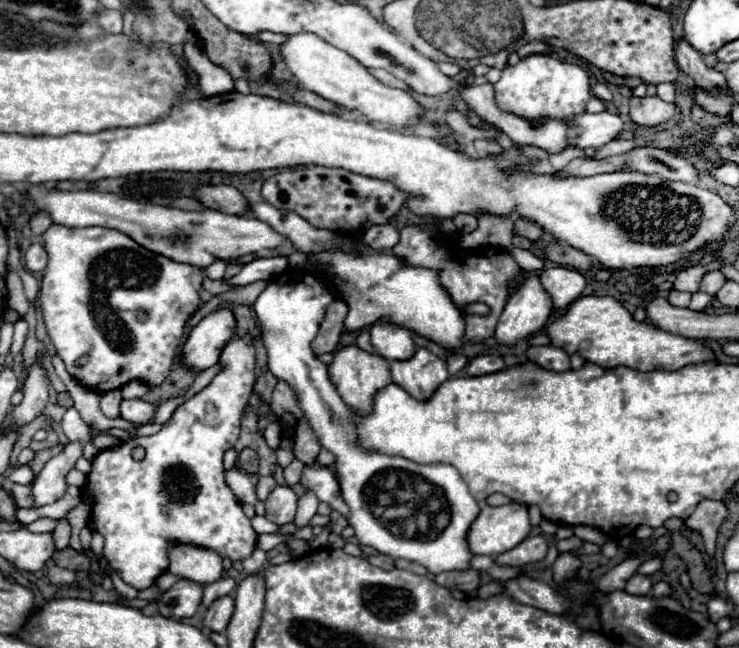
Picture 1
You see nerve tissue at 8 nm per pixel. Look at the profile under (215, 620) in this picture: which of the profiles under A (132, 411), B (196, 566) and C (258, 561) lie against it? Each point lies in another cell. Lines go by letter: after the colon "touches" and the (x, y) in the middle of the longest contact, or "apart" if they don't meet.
A: apart
B: apart
C: apart

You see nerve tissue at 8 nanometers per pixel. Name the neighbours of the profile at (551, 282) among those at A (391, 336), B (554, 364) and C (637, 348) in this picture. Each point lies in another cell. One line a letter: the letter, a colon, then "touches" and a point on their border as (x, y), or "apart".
A: apart
B: apart
C: touches (571, 303)

